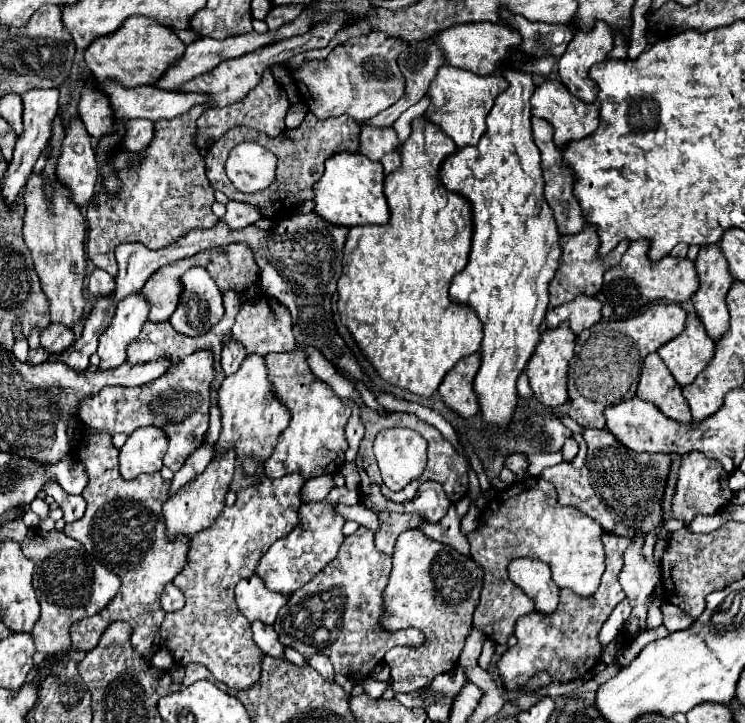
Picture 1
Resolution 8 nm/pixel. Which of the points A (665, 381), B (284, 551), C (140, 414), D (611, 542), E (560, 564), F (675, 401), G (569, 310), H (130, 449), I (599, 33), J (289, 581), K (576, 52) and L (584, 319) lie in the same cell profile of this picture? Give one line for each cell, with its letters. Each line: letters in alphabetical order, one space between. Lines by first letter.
A F
B J
C
D
E
G L
H
I K

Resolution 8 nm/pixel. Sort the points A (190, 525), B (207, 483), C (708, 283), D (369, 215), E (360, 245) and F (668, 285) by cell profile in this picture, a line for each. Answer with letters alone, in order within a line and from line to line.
A B
C
D
E
F

